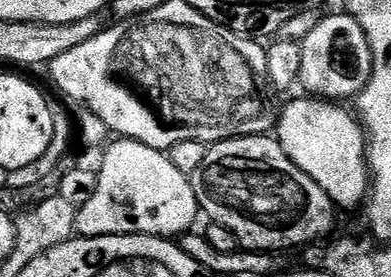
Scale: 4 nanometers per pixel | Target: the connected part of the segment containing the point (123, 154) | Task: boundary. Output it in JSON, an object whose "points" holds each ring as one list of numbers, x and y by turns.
{"points":[[119,137,114,141,106,144,102,152,103,164,97,167,97,193,93,193,93,197,89,197,89,201,85,201,85,205,75,212,75,231,84,239,96,239,102,235,178,237,190,232,195,218,201,215,199,202,190,178,173,165,170,154,141,145,136,139]]}

